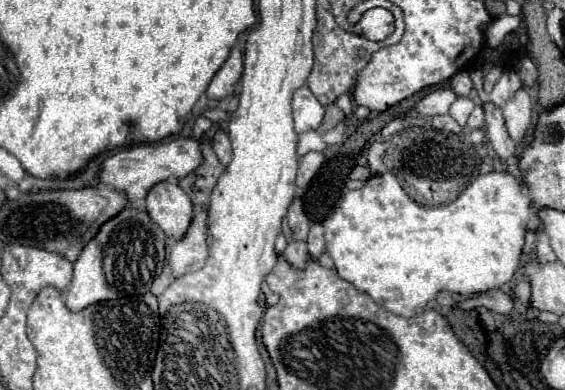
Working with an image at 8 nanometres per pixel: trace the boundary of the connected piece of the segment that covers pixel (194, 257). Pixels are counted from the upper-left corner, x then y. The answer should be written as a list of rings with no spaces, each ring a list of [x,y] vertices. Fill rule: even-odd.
[[[202,208],[194,214],[186,234],[182,240],[174,244],[170,250],[170,268],[174,270],[174,276],[182,276],[188,272],[194,272],[204,266],[204,260],[208,256],[208,210]]]

